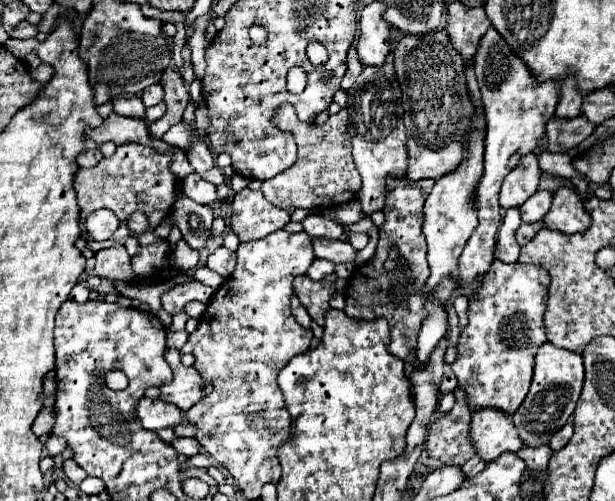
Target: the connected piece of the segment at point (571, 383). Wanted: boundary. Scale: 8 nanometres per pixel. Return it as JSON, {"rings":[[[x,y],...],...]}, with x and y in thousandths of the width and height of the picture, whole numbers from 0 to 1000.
{"rings":[[[886,683],[876,691],[870,707],[870,747],[863,762],[863,778],[850,806],[834,826],[834,842],[844,858],[847,878],[857,890],[880,890],[893,882],[893,874],[922,846],[925,830],[935,818],[935,806],[941,798],[948,770],[948,715],[938,703],[899,691],[896,683]]]}

